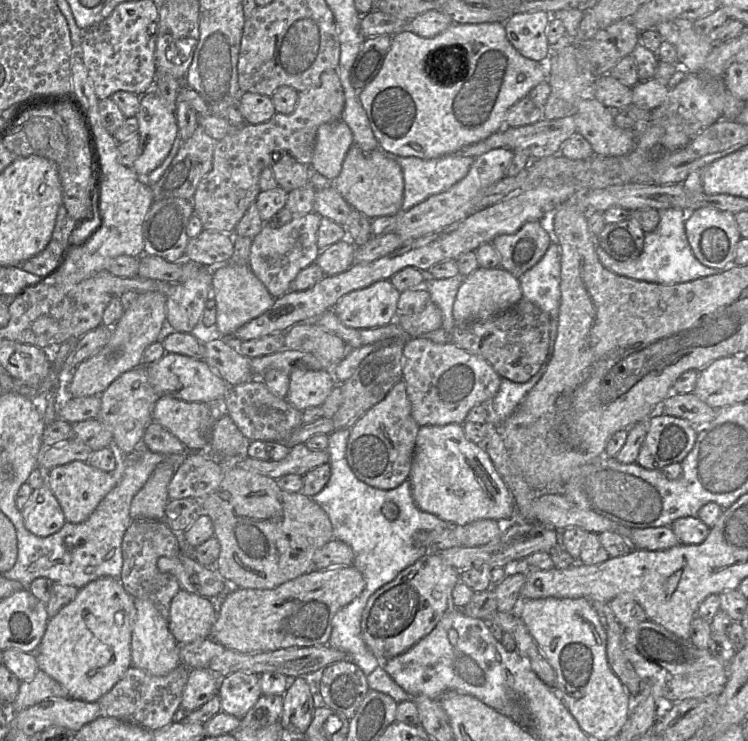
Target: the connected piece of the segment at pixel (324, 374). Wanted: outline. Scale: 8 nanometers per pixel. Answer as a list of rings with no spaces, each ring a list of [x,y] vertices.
[[[295,368],[289,374],[286,400],[297,410],[321,407],[337,385],[332,369],[309,370]]]

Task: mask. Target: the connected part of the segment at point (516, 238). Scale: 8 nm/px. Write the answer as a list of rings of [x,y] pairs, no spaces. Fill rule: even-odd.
[[[529,221],[513,234],[496,236],[492,244],[500,255],[500,267],[519,278],[544,256],[554,243],[547,221]]]

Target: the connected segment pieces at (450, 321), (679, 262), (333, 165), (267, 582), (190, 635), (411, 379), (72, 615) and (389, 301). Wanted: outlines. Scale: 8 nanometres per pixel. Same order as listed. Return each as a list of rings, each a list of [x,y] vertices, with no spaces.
[[[460,273],[450,278],[440,279],[427,276],[423,284],[430,294],[430,300],[441,310],[442,328],[449,333],[455,326],[453,304],[463,278]]]
[[[676,208],[665,209],[659,212],[660,222],[653,232],[645,235],[643,252],[637,259],[618,261],[597,244],[596,252],[602,265],[620,276],[638,281],[667,285],[717,275],[731,267],[726,266],[721,269],[710,268],[701,264],[694,256],[685,233],[685,220],[688,212]]]
[[[342,119],[322,124],[317,130],[310,170],[330,181],[335,180],[341,172],[348,150],[353,145],[352,131]]]
[[[227,464],[218,488],[198,499],[209,516],[214,537],[220,543],[215,569],[234,588],[273,589],[315,570],[314,553],[333,539],[333,528],[325,511],[302,492],[290,493],[279,488],[277,481],[262,474]]]
[[[180,589],[170,605],[168,627],[179,644],[209,638],[217,619],[217,603]]]
[[[411,337],[404,345],[402,380],[406,384],[411,415],[420,427],[442,426],[450,423],[463,424],[472,407],[486,400],[492,400],[499,389],[501,379],[485,359],[460,349],[452,342],[435,343],[423,337]]]
[[[102,577],[88,583],[83,588],[79,589],[78,594],[71,602],[62,607],[54,617],[48,620],[46,631],[34,653],[39,670],[45,672],[51,678],[59,682],[67,690],[69,698],[84,702],[98,702],[104,694],[109,692],[114,685],[123,678],[124,674],[131,666],[131,637],[135,618],[136,610],[134,598],[125,591],[119,579]]]
[[[390,280],[353,290],[333,307],[341,322],[354,328],[377,328],[396,321],[400,291]]]

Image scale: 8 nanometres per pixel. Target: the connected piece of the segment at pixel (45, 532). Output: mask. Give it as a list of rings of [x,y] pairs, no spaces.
[[[40,469],[44,483],[40,488],[32,491],[21,514],[28,531],[38,537],[48,537],[58,532],[66,519],[61,506],[49,488],[49,471]]]

